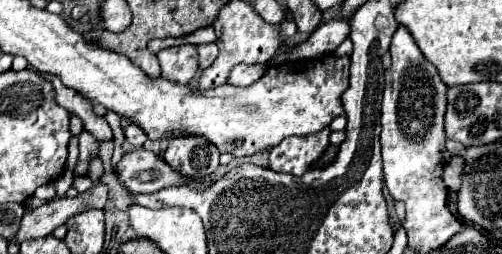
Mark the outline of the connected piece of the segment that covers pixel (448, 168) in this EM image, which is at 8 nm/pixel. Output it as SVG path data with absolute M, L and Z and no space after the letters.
M458 157L448 159L444 165L444 183L448 185L448 189L458 193L462 179L464 179L464 161Z

